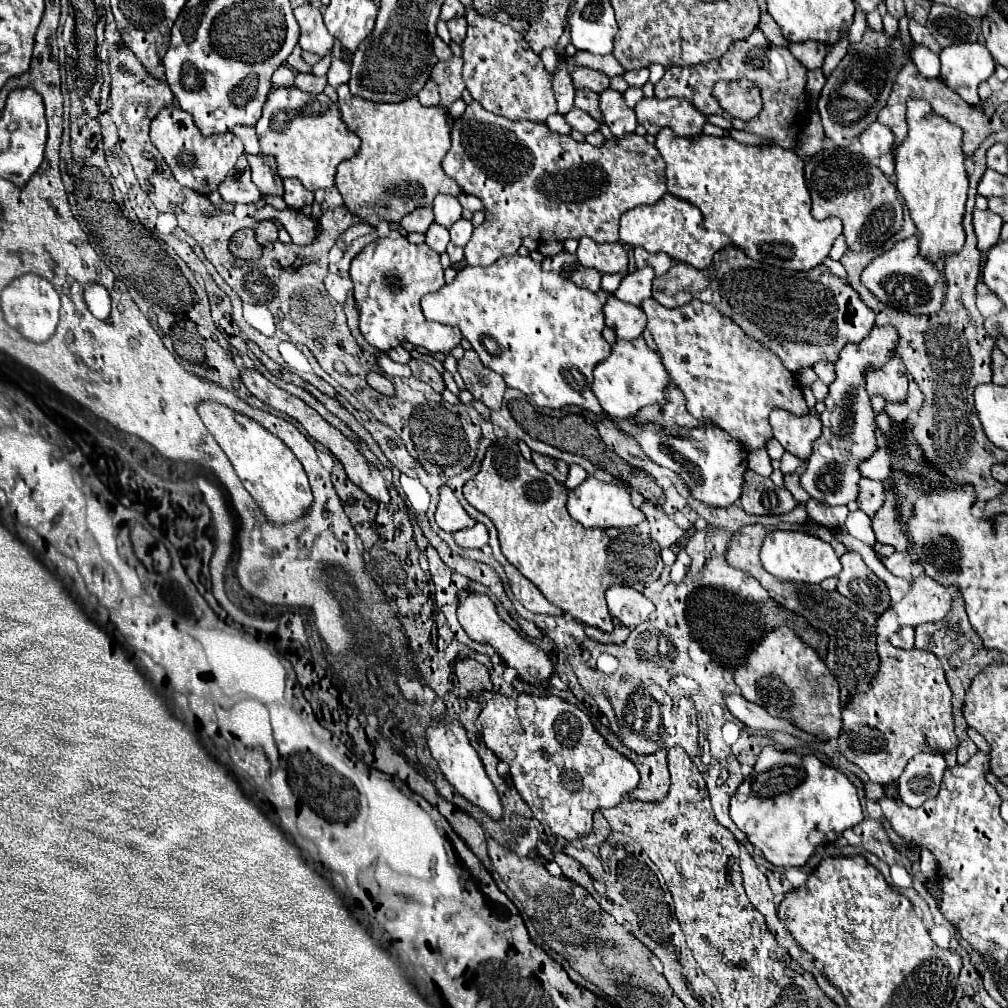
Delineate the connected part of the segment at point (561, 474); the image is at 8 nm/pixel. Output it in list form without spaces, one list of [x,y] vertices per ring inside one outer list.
[[[532,452],[532,462],[542,470],[542,472],[548,472],[550,476],[554,476],[558,482],[564,482],[566,480],[566,474],[568,474],[568,466],[560,460],[554,460],[554,458],[548,458],[548,456],[542,456],[542,454],[536,454]]]

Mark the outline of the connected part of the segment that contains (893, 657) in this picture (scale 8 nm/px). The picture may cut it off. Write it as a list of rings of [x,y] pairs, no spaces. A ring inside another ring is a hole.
[[[878,636],[880,666],[870,688],[854,694],[842,712],[840,750],[860,766],[872,782],[890,784],[898,780],[908,760],[920,752],[958,750],[954,732],[952,692],[944,676],[940,660],[928,650],[900,650],[884,636]]]

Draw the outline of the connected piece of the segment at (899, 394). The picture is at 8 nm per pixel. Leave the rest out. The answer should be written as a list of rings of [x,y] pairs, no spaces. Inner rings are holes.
[[[892,356],[890,364],[884,364],[882,368],[870,368],[866,374],[866,390],[870,396],[884,396],[888,402],[902,402],[908,390],[908,378],[902,360]]]

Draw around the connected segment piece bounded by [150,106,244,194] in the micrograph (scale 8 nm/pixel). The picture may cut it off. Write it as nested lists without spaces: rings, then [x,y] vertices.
[[[176,106],[164,108],[154,118],[154,122],[150,124],[150,138],[152,138],[152,144],[158,148],[158,152],[164,156],[174,178],[182,186],[186,186],[194,192],[200,192],[200,194],[208,194],[208,192],[218,190],[218,186],[222,184],[226,174],[234,168],[236,160],[244,152],[242,142],[232,132],[208,136],[208,138],[202,136],[198,132],[198,128],[194,126],[190,114],[176,108]]]

